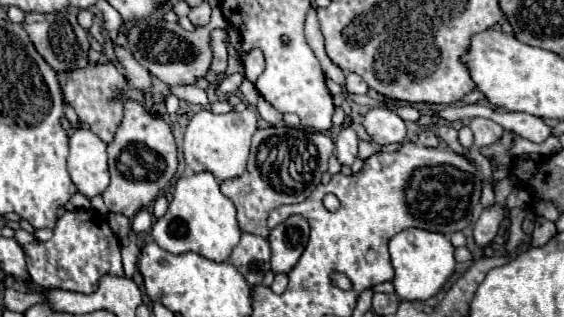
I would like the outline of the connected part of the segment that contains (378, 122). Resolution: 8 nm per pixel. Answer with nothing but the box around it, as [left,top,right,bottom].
[364,108,406,144]

